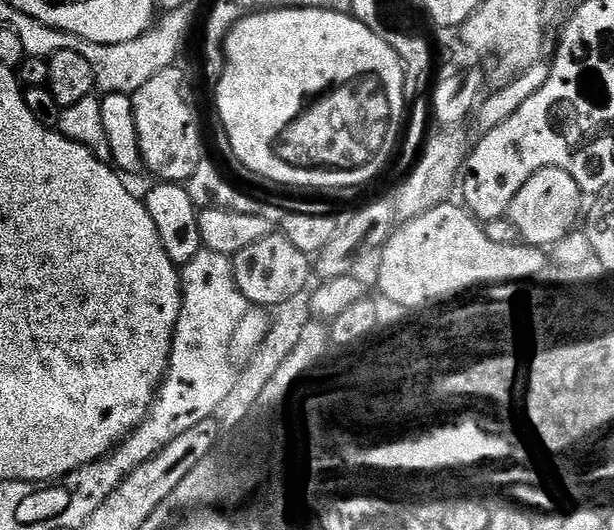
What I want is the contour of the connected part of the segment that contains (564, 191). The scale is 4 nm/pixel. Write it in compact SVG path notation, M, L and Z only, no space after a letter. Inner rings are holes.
M545 167L524 184L520 193L516 193L508 218L519 229L521 242L531 247L550 249L575 230L574 222L578 219L582 199L584 192L578 188L572 176L564 173L564 169Z

